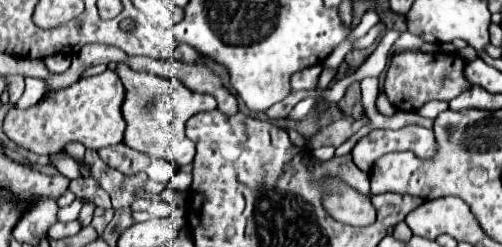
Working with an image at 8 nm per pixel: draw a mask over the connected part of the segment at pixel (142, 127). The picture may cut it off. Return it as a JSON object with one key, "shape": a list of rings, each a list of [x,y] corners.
{"shape":[[[119,63],[117,73],[125,85],[123,117],[127,121],[123,143],[147,153],[149,157],[163,157],[175,167],[183,167],[193,161],[195,145],[185,135],[185,121],[199,111],[213,111],[217,107],[215,99],[205,93],[195,93],[187,89],[177,79],[165,79],[151,73],[135,73],[127,65]]]}

